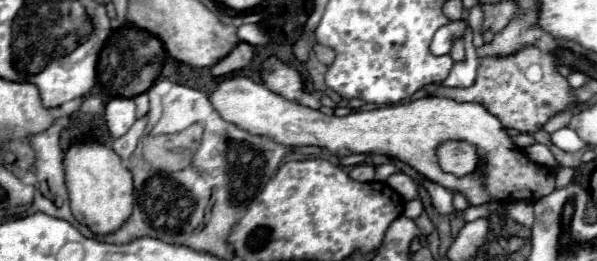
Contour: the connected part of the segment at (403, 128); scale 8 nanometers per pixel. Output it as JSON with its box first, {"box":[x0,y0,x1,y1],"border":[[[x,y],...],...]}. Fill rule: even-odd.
{"box":[210,76,554,206],"border":[[[232,76],[222,80],[218,88],[210,94],[210,102],[224,120],[240,126],[250,134],[268,136],[276,144],[320,146],[328,148],[336,156],[382,154],[398,158],[404,164],[412,166],[424,178],[444,186],[446,190],[464,194],[470,206],[480,206],[492,200],[528,200],[534,204],[554,190],[554,170],[532,162],[524,154],[524,150],[514,144],[512,136],[502,126],[502,122],[476,102],[456,102],[444,96],[426,96],[420,100],[404,102],[400,106],[356,112],[338,118],[322,114],[320,110],[312,110],[298,102],[290,102],[270,92],[264,84],[258,84],[244,76]],[[446,140],[466,140],[476,146],[476,154],[482,162],[482,172],[472,172],[464,178],[456,178],[454,174],[442,172],[436,158],[436,146]]]}

